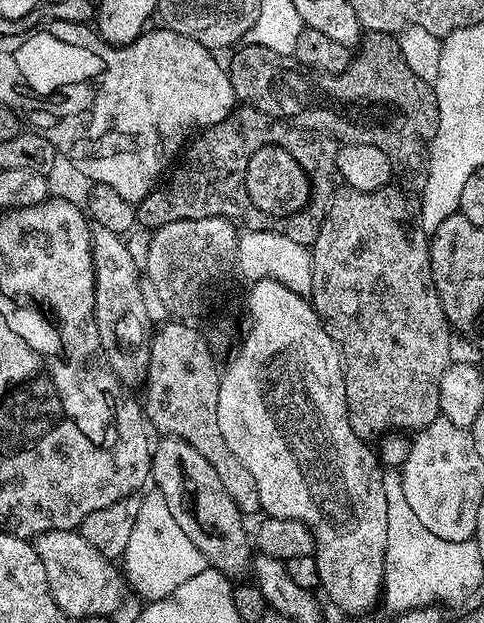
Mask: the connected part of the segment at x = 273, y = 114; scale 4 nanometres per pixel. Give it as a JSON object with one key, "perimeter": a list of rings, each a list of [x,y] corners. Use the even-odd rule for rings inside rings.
{"perimeter":[[[366,33],[349,67],[338,74],[318,74],[297,65],[290,55],[262,46],[245,44],[232,54],[227,73],[238,103],[254,106],[268,118],[331,136],[338,144],[371,144],[391,160],[393,177],[401,181],[402,191],[420,192],[425,187],[429,145],[439,124],[437,94],[430,83],[407,68],[400,41],[392,33]]]}

